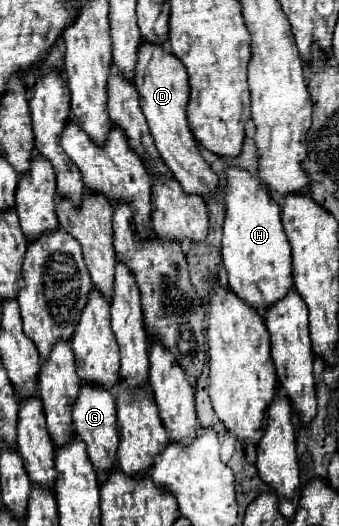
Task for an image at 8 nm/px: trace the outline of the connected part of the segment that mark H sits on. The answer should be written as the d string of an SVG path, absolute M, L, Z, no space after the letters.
M229 166L225 176L225 222L223 222L223 264L231 290L255 306L261 314L293 288L291 246L279 218L279 204L269 196L267 186L257 174Z

